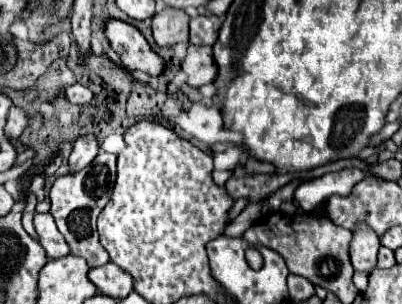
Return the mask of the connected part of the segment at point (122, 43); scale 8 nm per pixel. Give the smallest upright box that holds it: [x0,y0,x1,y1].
[104,17,164,77]

